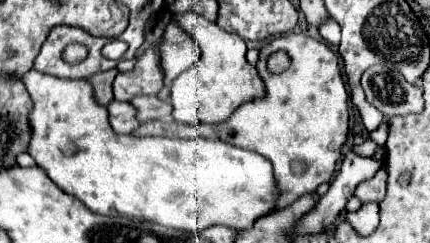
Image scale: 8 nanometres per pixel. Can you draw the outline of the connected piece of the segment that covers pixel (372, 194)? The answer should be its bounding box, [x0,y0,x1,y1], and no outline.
[355,168,387,202]

